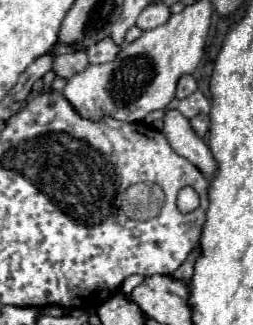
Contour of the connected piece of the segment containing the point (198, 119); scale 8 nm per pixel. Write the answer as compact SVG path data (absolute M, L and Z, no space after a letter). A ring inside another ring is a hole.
M195 116L195 118L191 118L191 126L193 126L193 130L197 132L197 136L205 136L207 132L209 132L209 116Z

